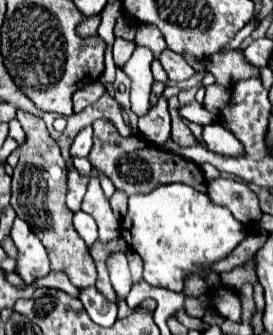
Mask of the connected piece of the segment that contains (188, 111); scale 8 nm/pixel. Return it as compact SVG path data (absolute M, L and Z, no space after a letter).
M191 102L189 106L183 106L181 108L181 116L191 120L191 122L197 122L201 126L215 122L215 116L211 116L211 112L207 112L199 102Z

